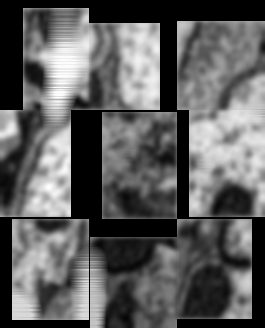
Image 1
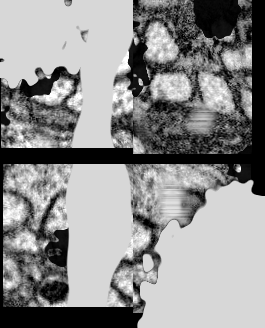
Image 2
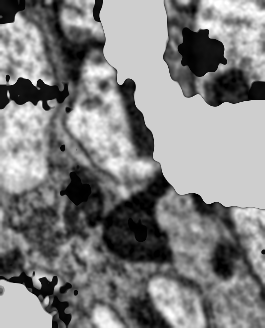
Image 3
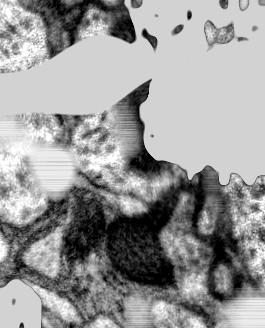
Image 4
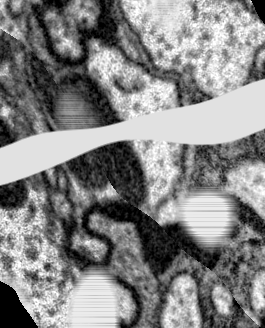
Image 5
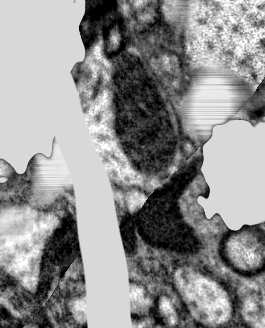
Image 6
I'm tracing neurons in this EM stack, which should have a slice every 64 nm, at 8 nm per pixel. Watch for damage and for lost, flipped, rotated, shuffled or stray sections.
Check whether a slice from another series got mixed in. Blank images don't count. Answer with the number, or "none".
2

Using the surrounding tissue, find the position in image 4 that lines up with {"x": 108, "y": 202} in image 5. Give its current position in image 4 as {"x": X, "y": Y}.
{"x": 163, "y": 199}

